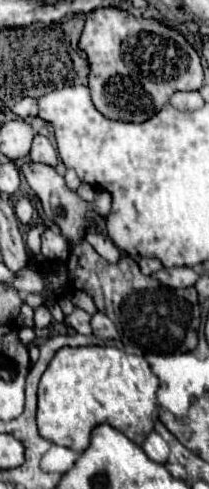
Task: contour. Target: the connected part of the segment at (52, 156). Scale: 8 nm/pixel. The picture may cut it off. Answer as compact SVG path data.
M37 134L33 138L33 146L31 146L31 154L29 156L31 156L33 162L41 162L41 164L47 164L47 166L57 166L57 150L41 134Z

